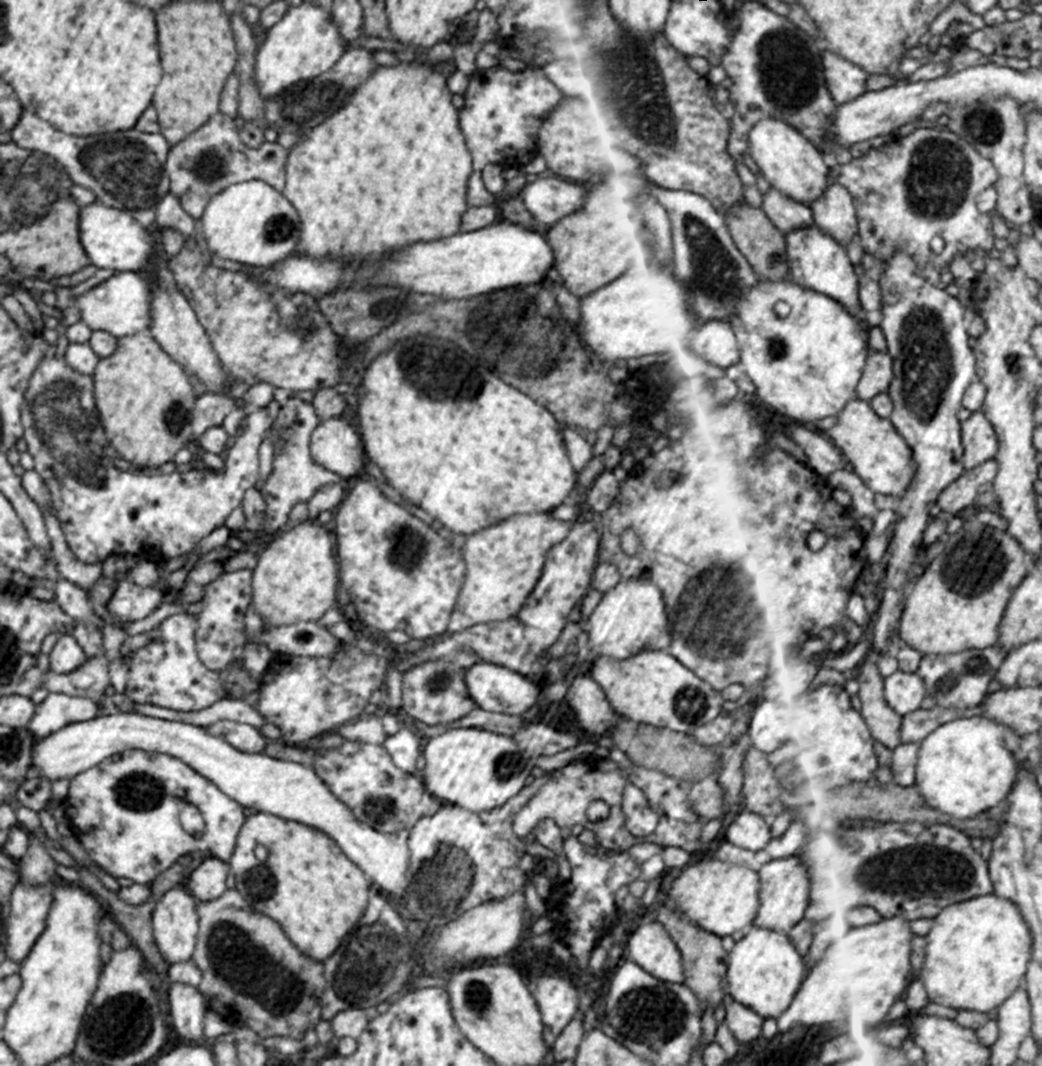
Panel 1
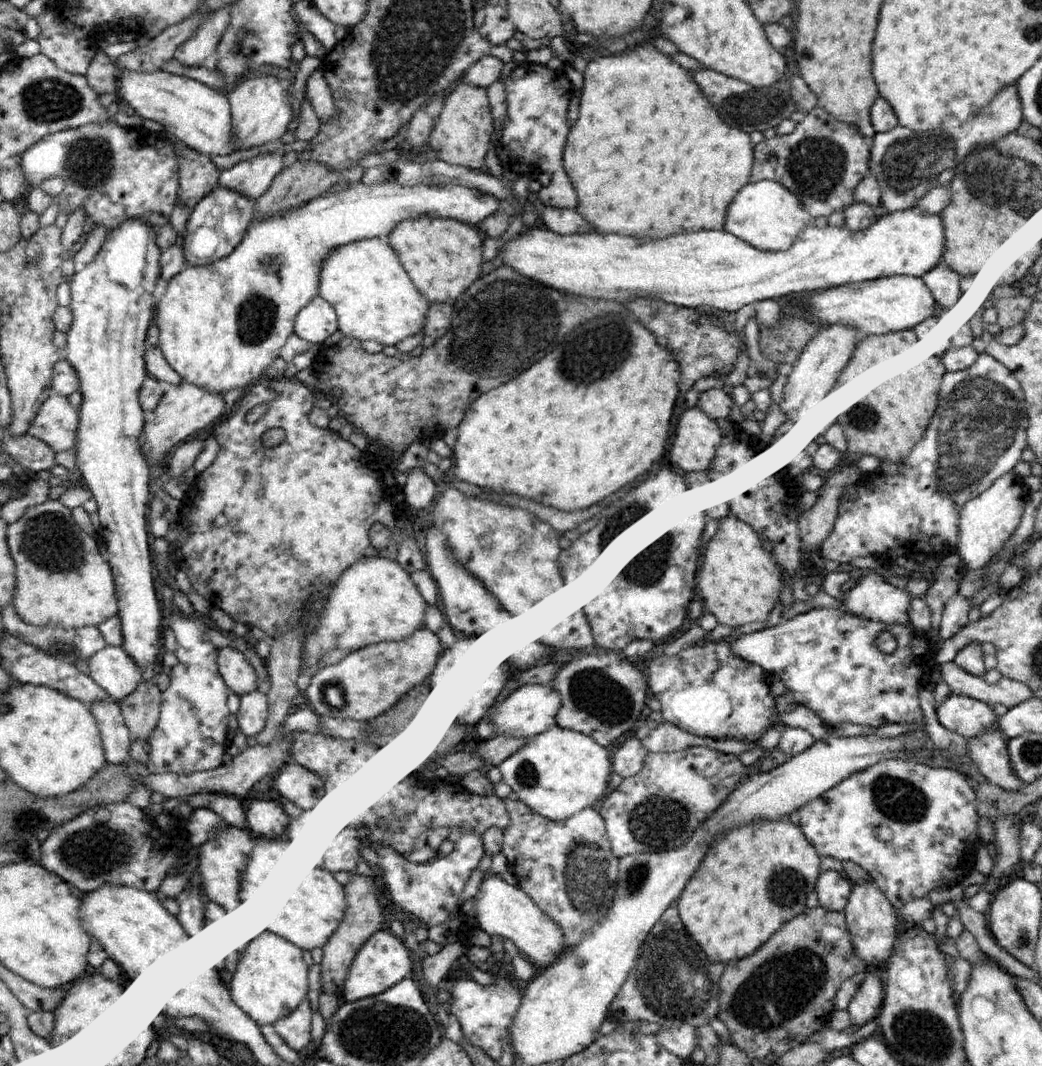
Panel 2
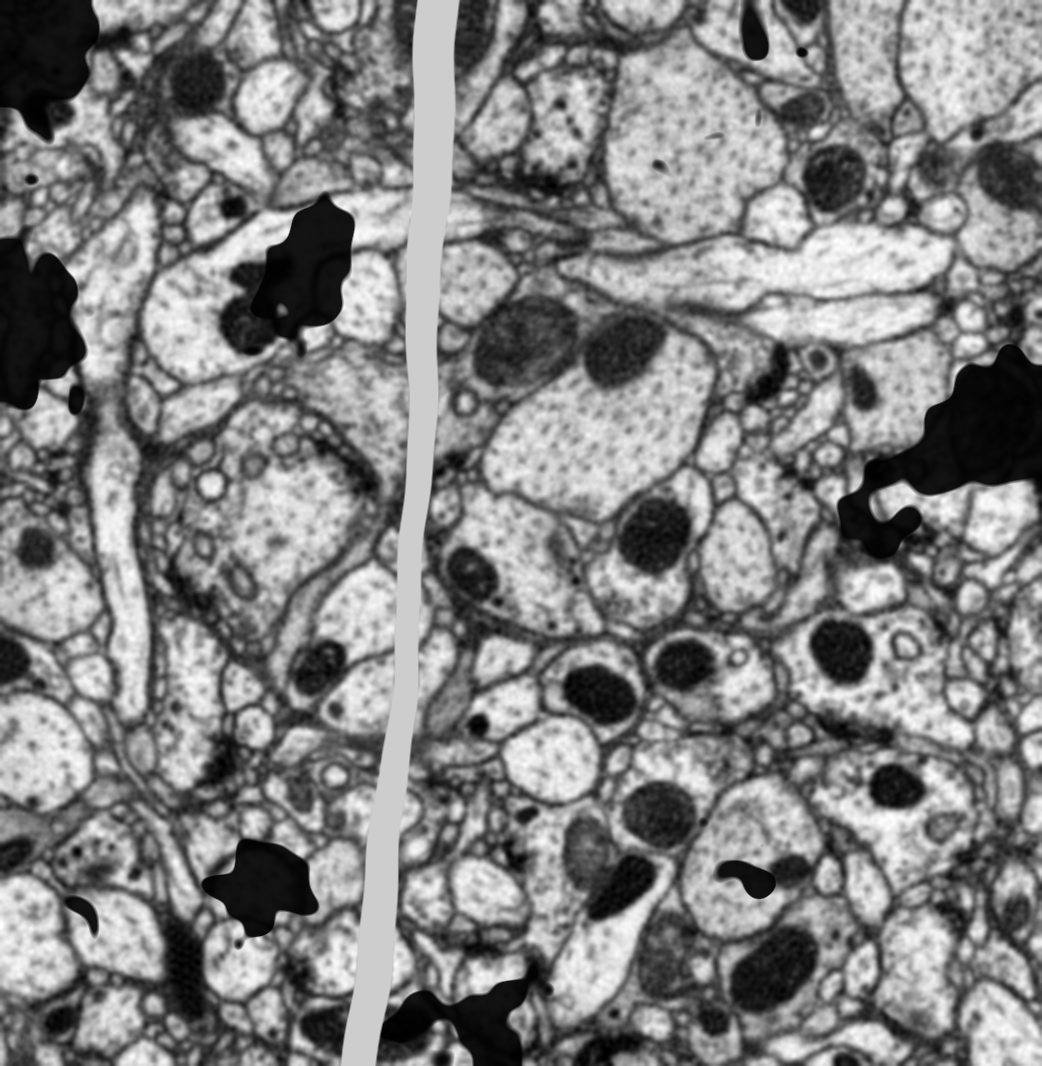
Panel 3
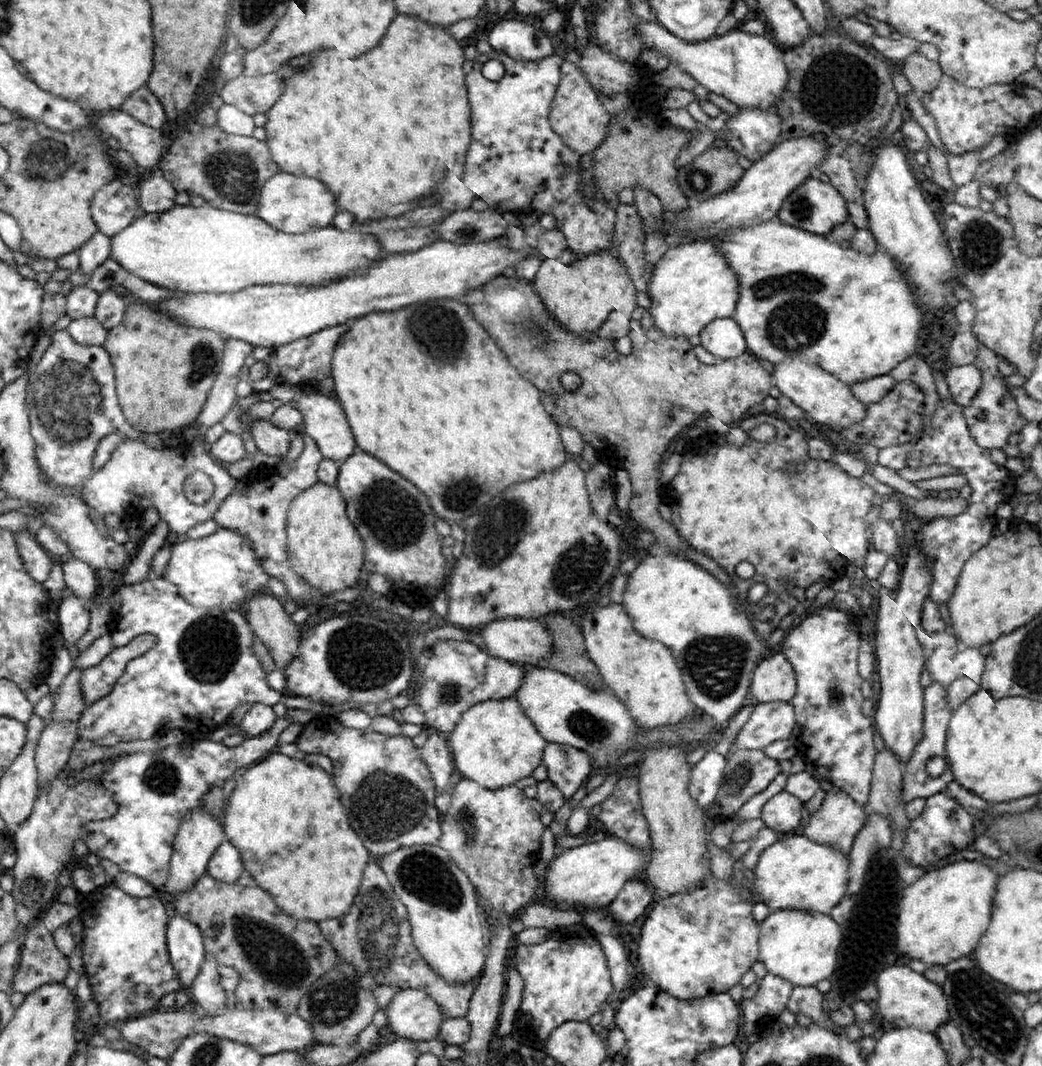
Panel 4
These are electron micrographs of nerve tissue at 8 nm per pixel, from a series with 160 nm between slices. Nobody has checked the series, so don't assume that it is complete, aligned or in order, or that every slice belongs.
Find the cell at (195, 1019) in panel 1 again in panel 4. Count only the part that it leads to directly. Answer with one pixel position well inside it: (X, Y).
(183, 942)

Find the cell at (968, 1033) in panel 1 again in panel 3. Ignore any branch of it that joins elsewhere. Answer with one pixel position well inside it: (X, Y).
(111, 1017)

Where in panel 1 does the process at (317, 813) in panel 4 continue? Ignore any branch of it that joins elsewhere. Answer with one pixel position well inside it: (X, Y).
(289, 871)

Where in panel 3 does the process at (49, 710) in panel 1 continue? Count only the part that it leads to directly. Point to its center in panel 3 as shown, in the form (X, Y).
(964, 697)

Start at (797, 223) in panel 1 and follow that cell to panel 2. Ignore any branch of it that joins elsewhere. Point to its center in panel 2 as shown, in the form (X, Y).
(252, 178)

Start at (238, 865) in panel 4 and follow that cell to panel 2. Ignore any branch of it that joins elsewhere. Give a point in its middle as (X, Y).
(832, 890)

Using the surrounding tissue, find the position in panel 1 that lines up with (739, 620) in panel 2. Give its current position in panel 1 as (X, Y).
(303, 609)

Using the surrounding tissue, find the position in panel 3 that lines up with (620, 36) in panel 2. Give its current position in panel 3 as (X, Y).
(657, 43)

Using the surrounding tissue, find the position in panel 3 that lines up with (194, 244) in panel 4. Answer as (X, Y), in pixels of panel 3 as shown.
(860, 253)

